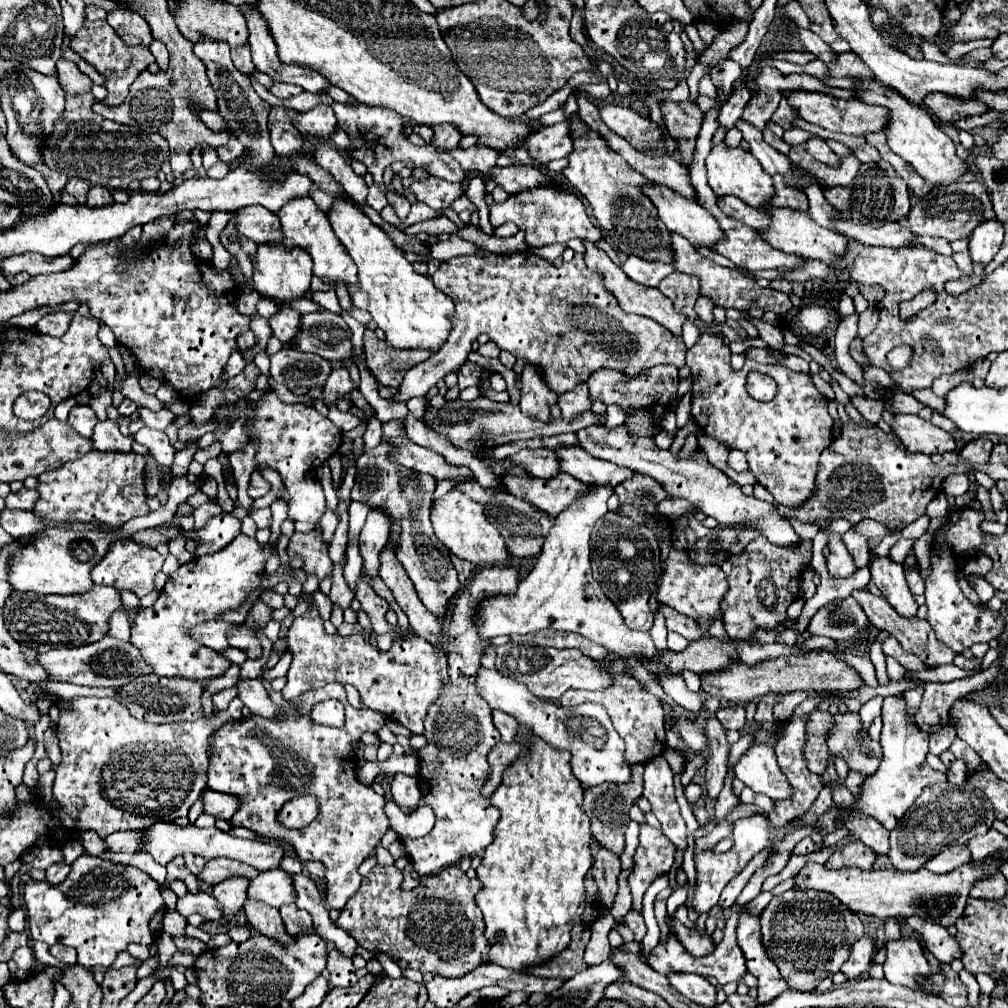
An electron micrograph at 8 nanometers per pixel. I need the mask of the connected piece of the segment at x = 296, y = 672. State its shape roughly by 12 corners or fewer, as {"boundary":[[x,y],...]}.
{"boundary":[[310,612],[288,630],[292,692],[334,682],[424,734],[448,678],[424,638],[388,652],[330,636]]}

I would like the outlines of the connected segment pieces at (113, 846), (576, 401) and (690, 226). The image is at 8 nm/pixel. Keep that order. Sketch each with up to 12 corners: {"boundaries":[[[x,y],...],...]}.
{"boundaries":[[[114,832],[104,838],[110,852],[136,852],[136,832]],[[586,384],[558,398],[564,420],[574,420],[588,412]],[[658,184],[646,196],[668,230],[696,248],[726,240],[718,220]]]}

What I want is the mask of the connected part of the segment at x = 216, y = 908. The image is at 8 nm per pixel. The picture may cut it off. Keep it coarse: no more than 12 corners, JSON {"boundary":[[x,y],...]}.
{"boundary":[[188,892],[176,902],[184,918],[202,914],[208,920],[222,918],[212,894]]}

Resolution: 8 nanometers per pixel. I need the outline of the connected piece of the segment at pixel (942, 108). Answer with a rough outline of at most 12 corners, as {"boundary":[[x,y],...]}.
{"boundary":[[926,96],[924,106],[942,122],[988,112],[978,98]]}

